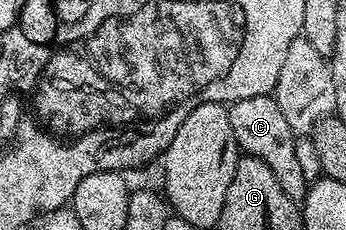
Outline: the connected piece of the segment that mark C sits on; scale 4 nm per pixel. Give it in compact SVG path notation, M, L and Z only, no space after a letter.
M274 95L254 96L234 101L229 108L229 122L233 126L235 142L246 155L261 158L269 170L277 176L277 182L289 194L289 198L301 202L307 196L309 184L301 174L301 165L297 162L297 133L285 122L281 106L277 106Z

